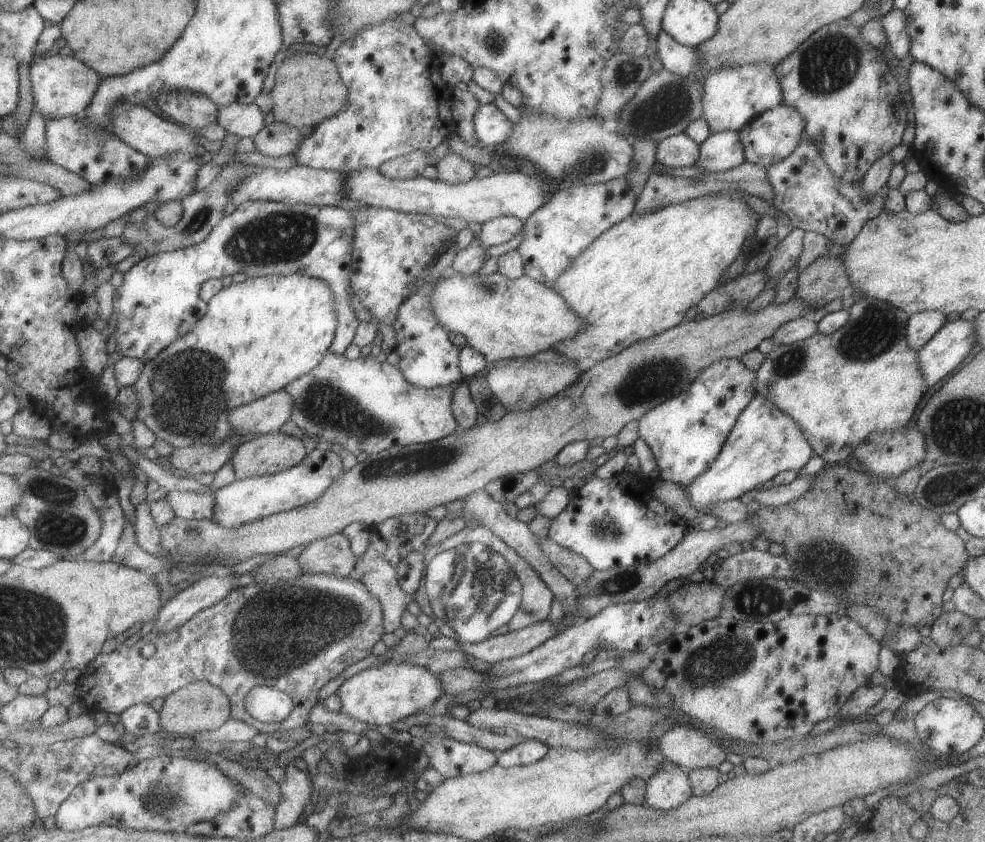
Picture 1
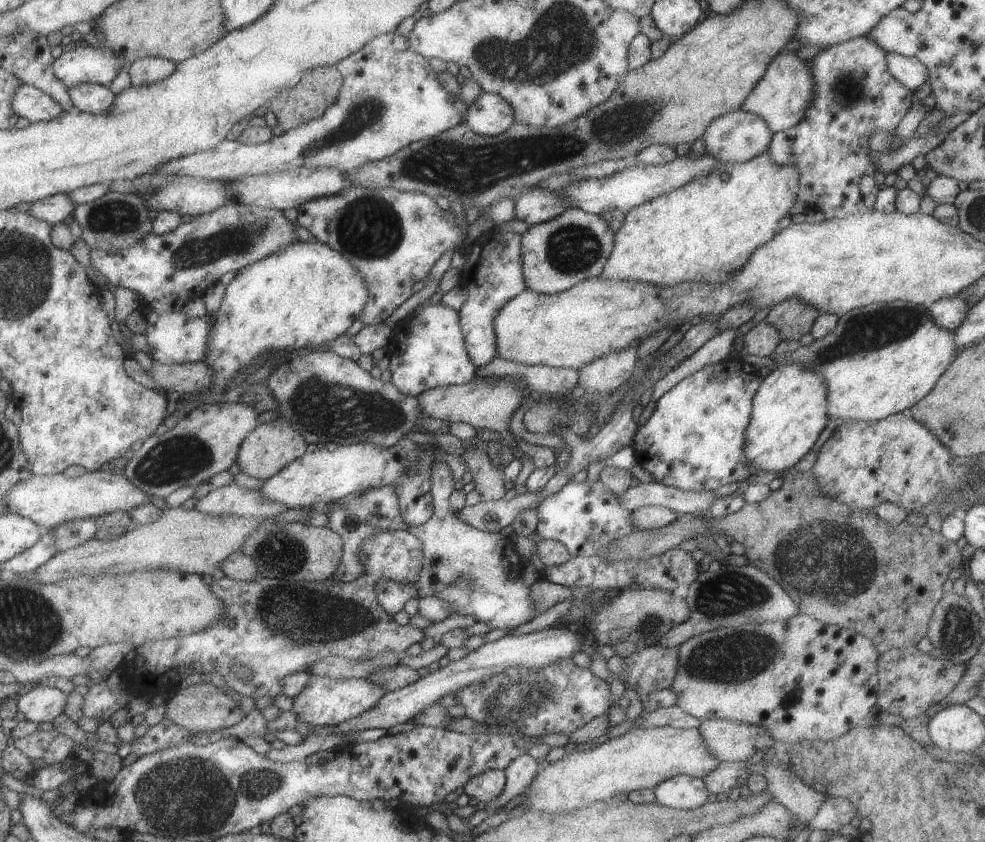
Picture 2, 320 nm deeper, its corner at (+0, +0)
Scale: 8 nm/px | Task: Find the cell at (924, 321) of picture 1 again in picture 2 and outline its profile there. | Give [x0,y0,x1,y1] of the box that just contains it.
[927,295,969,331]

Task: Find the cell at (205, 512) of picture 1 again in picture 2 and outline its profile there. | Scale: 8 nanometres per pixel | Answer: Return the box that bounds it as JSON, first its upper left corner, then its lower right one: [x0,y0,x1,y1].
[195,483,288,518]

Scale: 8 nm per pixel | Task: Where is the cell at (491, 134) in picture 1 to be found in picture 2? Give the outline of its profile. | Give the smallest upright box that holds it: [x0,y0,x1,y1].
[463,92,514,136]

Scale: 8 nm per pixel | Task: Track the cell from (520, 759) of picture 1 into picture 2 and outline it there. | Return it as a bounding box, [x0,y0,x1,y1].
[481,753,540,812]

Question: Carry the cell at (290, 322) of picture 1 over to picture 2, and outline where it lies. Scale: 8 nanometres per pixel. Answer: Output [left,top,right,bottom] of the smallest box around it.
[205,239,367,392]

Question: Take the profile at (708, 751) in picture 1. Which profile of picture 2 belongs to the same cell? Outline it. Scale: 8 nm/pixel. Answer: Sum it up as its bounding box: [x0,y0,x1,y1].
[698,719,774,763]

